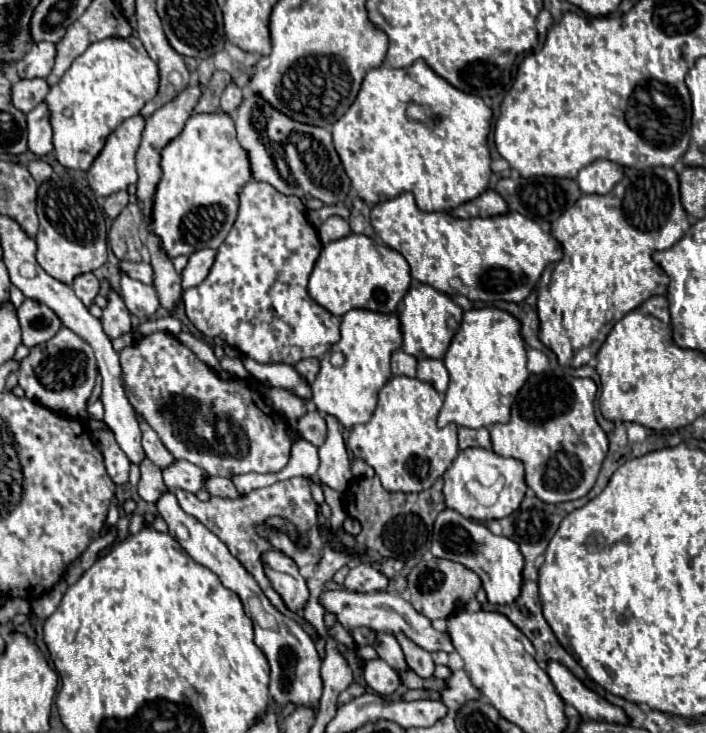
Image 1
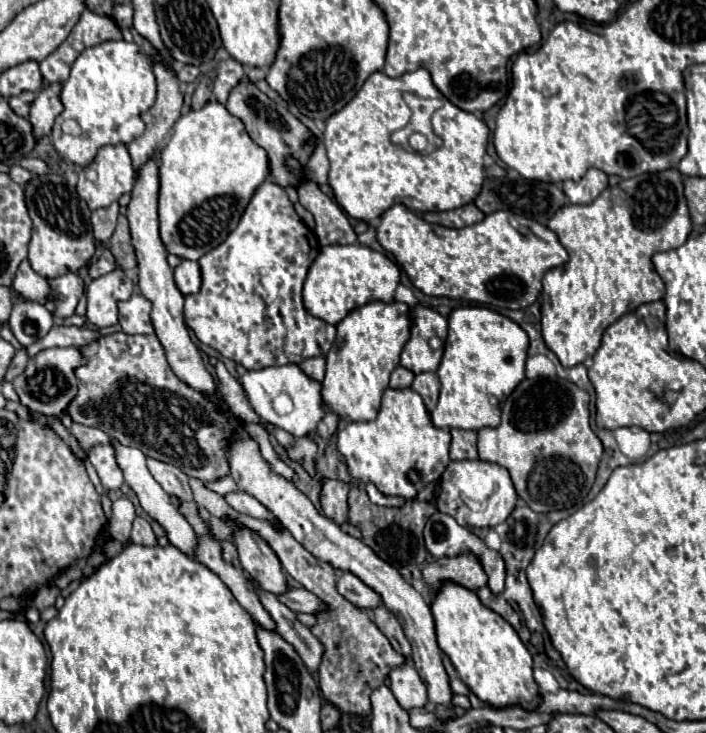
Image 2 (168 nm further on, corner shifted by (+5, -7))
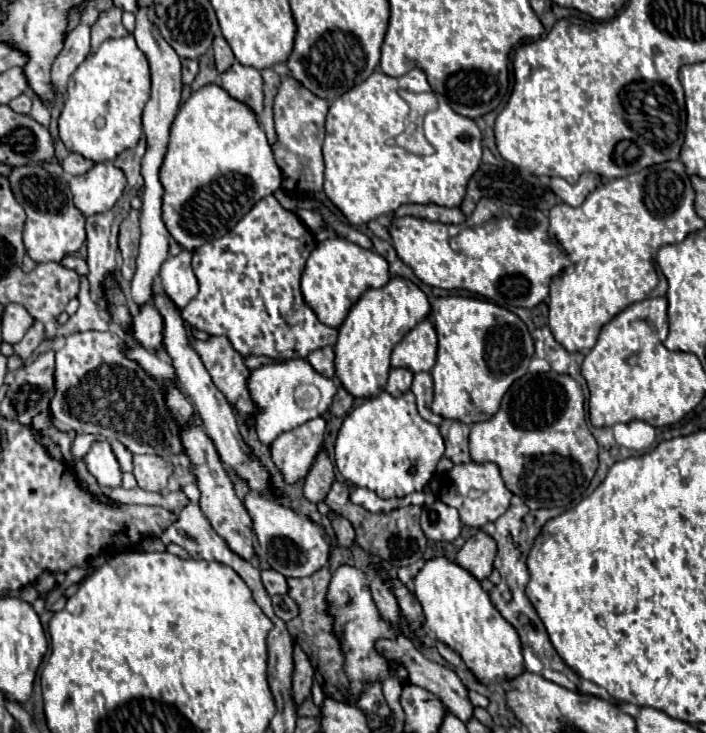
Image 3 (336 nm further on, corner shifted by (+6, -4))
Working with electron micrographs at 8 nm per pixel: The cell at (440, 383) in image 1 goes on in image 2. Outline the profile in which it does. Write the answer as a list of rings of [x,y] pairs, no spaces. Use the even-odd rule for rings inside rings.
[[[419,373],[419,375],[415,375],[411,389],[423,397],[423,403],[425,403],[427,411],[431,413],[437,405],[437,397],[439,397],[439,377],[435,373]]]

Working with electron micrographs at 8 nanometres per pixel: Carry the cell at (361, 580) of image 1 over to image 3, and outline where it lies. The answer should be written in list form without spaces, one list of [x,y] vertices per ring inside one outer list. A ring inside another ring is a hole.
[[[340,566],[328,586],[330,612],[336,618],[334,630],[346,652],[346,674],[350,680],[350,692],[360,694],[364,680],[384,680],[388,676],[388,662],[374,652],[374,642],[378,638],[394,638],[396,632],[388,630],[388,624],[380,618],[378,608],[370,594],[368,576],[354,566]]]

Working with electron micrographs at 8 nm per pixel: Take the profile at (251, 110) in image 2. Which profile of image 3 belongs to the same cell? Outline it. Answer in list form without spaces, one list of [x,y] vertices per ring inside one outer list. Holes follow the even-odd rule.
[[[234,62],[234,66],[224,72],[222,76],[222,88],[236,98],[238,102],[252,108],[256,116],[264,110],[264,90],[262,90],[262,76],[256,68],[242,66],[240,62]]]

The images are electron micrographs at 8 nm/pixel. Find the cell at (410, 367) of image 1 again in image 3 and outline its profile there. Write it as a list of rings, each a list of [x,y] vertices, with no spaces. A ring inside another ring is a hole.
[[[392,368],[388,382],[386,382],[386,392],[390,392],[392,396],[400,396],[406,390],[410,390],[414,374],[408,368]]]

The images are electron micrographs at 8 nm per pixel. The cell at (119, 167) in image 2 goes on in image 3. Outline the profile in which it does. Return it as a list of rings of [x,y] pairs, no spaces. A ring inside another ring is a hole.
[[[110,160],[94,164],[86,174],[70,180],[74,204],[84,216],[110,210],[124,192],[124,172]]]

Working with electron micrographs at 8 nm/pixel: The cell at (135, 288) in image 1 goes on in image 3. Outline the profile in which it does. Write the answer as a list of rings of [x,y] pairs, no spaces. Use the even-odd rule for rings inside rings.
[[[152,304],[138,306],[132,314],[132,342],[140,342],[146,350],[162,350],[162,318]]]

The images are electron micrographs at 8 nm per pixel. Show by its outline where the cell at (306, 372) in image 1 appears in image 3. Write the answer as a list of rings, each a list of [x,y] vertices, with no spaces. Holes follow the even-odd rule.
[[[324,346],[320,350],[314,350],[308,356],[308,362],[312,364],[312,368],[328,378],[334,378],[334,348],[332,346]]]

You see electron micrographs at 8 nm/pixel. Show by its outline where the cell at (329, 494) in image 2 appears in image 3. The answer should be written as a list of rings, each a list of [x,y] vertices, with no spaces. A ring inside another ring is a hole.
[[[320,452],[316,462],[312,464],[308,476],[306,476],[306,484],[304,484],[304,496],[310,502],[320,502],[328,496],[328,490],[334,482],[334,466],[328,460],[326,452]]]

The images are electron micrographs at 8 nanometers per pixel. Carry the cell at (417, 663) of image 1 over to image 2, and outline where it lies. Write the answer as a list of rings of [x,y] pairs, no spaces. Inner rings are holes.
[[[379,605],[373,611],[373,623],[389,639],[389,643],[393,645],[393,649],[397,649],[397,653],[401,653],[407,659],[411,659],[411,645],[409,645],[409,641],[407,641],[407,637],[403,633],[403,627],[397,621],[397,617],[385,605]]]

